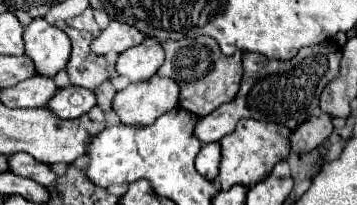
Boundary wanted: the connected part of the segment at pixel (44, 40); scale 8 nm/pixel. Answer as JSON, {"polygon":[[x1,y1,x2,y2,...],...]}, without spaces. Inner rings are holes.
{"polygon":[[37,18,37,22,31,22,25,28,23,42,25,56,33,60,39,76,55,76,65,68,71,54,71,42,67,34,47,24,43,18]]}

